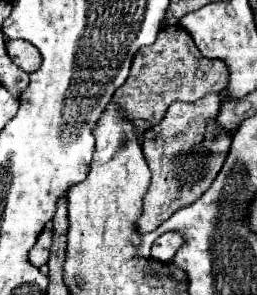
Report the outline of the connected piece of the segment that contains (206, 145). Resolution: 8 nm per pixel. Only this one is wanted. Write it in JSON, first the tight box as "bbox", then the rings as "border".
{"bbox":[138,93,230,235],"border":[[[208,93],[196,103],[176,101],[170,105],[166,117],[144,133],[142,153],[152,171],[152,183],[144,195],[138,233],[144,235],[146,231],[154,231],[172,213],[196,201],[214,183],[230,149],[230,135],[214,135],[220,103],[222,99],[218,93]]]}

